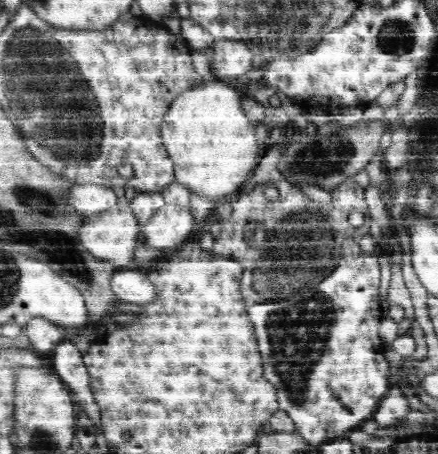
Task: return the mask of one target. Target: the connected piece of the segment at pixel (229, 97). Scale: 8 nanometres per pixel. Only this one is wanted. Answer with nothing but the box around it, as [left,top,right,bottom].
[160,80,261,202]

